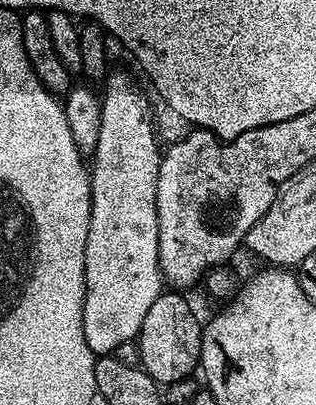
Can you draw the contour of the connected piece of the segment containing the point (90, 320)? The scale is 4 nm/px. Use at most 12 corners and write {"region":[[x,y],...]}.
{"region":[[101,94],[82,330],[137,338],[164,292],[150,101]]}

